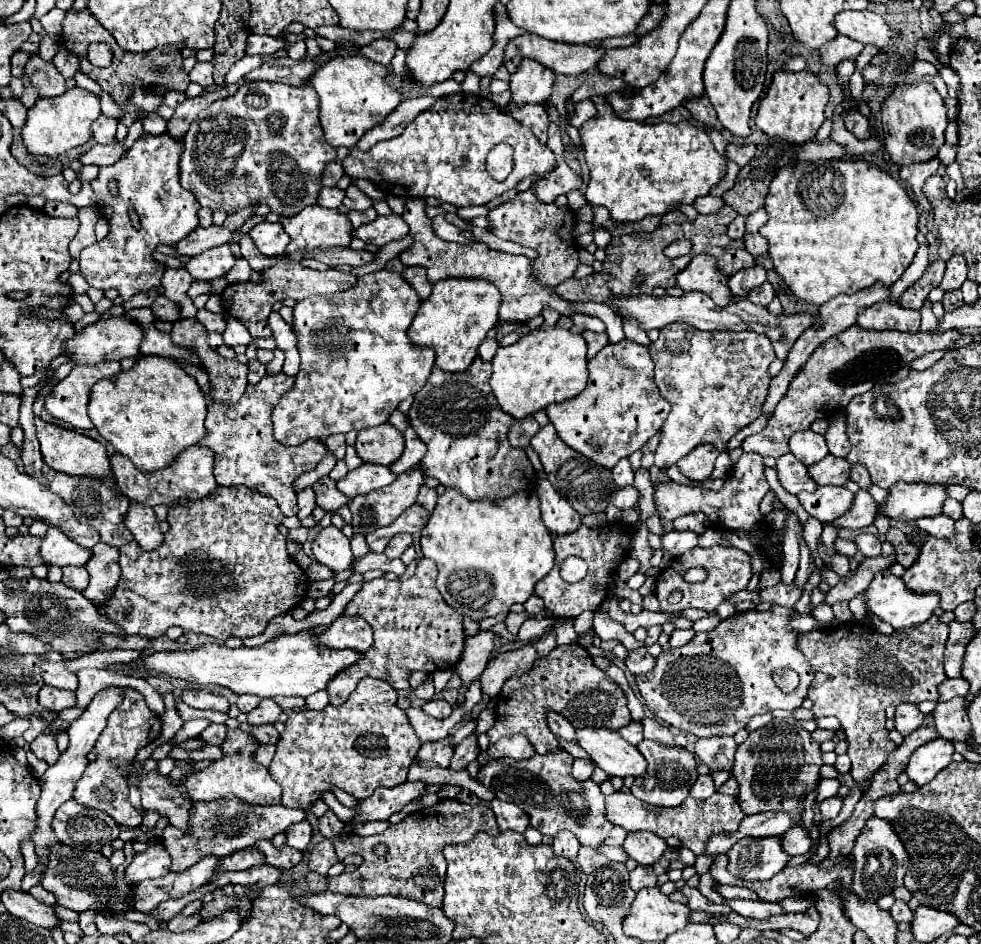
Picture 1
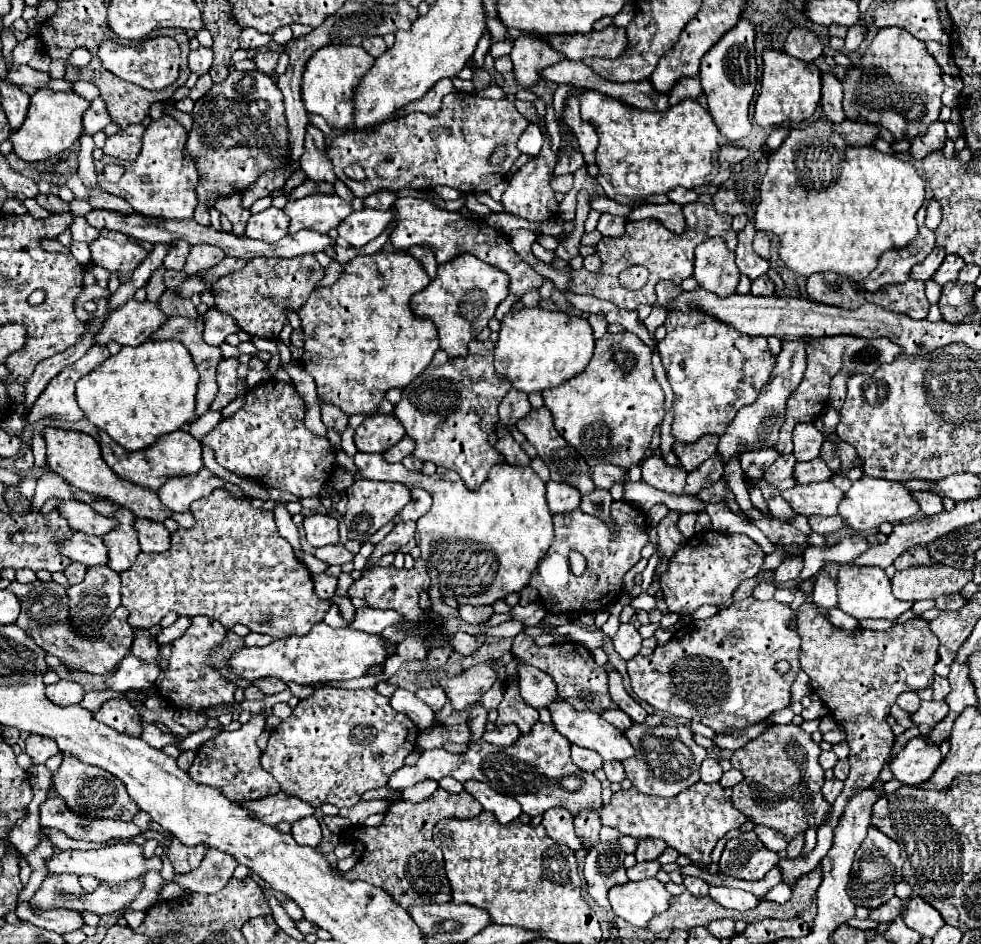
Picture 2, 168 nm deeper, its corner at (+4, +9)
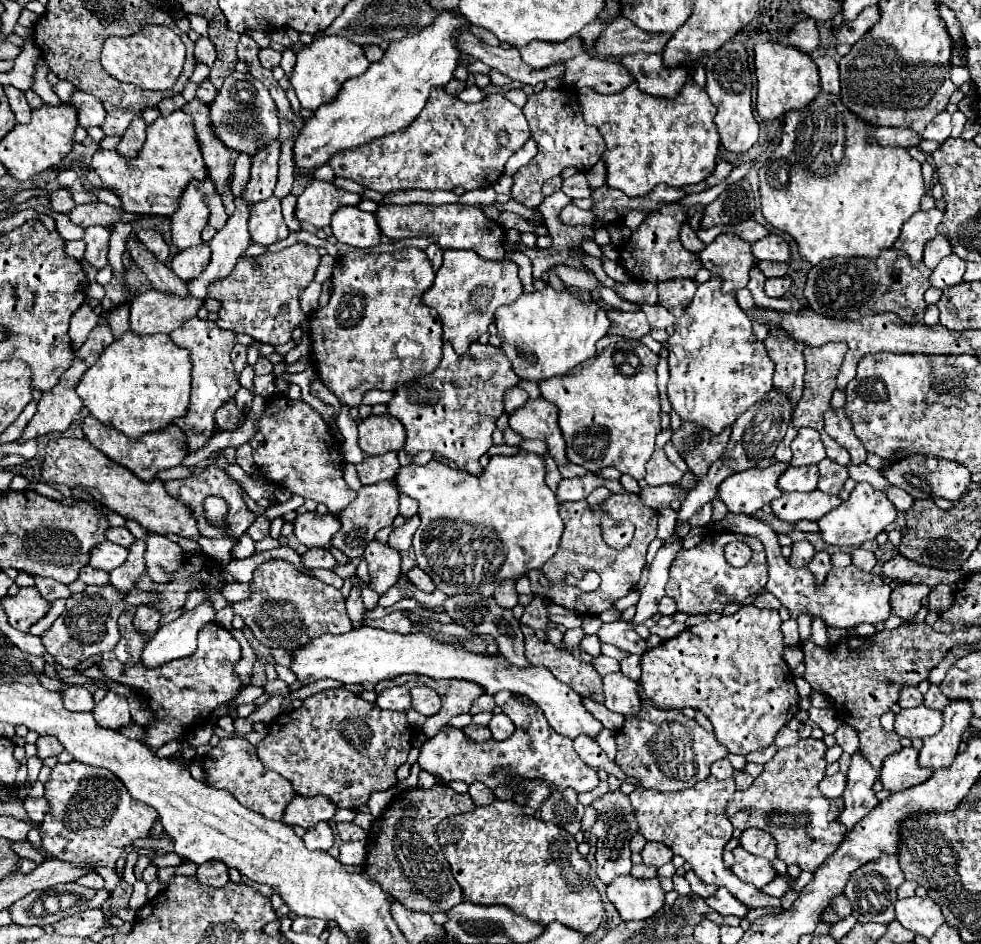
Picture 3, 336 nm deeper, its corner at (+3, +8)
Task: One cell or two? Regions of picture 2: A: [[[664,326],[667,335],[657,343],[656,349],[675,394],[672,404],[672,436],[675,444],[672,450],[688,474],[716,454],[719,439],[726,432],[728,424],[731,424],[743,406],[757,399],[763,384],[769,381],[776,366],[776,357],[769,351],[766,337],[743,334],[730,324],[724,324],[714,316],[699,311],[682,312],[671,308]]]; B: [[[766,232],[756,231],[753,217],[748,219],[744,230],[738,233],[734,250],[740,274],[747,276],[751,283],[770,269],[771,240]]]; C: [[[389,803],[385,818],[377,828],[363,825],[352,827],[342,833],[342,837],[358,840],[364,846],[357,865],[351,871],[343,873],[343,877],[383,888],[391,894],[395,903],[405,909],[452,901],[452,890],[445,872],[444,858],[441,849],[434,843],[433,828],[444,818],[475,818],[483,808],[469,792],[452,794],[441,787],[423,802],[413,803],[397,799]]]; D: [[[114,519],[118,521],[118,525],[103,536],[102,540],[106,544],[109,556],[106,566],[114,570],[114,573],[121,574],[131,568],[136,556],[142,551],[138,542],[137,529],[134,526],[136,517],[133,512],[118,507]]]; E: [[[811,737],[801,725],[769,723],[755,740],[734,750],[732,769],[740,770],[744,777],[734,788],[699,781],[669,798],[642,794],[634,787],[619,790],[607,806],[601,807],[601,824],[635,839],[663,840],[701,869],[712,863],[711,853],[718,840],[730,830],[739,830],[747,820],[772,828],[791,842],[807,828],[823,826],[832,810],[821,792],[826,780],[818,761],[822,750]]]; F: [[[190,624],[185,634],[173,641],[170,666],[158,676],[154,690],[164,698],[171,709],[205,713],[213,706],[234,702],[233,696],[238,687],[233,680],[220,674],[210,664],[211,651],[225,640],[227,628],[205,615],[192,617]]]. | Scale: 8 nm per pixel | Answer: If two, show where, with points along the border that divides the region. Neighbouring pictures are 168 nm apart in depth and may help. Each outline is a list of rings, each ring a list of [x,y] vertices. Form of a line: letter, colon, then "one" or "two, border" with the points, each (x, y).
A: two, border (720, 436), (717, 434), (706, 434), (694, 441), (675, 441)
B: two, border (756, 231), (751, 247), (758, 255), (769, 261)
C: one
D: one
E: two, border (732, 788), (731, 803), (747, 819)
F: one

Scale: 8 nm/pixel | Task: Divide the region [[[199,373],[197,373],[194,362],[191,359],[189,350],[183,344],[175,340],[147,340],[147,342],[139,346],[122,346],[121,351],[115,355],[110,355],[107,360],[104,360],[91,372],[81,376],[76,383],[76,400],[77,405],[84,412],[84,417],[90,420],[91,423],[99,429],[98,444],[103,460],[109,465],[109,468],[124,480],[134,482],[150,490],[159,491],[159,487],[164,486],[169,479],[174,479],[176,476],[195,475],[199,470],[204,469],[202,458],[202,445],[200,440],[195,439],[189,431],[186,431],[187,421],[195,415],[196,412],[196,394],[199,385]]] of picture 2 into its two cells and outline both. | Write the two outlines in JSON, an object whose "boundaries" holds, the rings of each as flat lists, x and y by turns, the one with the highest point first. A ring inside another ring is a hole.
{"boundaries":[[[147,340,139,346,122,346,121,351,110,355,76,383,77,405,84,417,115,440,124,451,144,451,164,435,184,429,196,412,196,394,199,385,189,350,175,340]],[[186,429,175,430,170,435,164,435,144,451,124,451,123,447,108,437,104,431,98,432,98,444,103,460,109,468,124,480,134,482,150,490,159,491,169,479,176,476,195,475,204,469,202,445]]]}

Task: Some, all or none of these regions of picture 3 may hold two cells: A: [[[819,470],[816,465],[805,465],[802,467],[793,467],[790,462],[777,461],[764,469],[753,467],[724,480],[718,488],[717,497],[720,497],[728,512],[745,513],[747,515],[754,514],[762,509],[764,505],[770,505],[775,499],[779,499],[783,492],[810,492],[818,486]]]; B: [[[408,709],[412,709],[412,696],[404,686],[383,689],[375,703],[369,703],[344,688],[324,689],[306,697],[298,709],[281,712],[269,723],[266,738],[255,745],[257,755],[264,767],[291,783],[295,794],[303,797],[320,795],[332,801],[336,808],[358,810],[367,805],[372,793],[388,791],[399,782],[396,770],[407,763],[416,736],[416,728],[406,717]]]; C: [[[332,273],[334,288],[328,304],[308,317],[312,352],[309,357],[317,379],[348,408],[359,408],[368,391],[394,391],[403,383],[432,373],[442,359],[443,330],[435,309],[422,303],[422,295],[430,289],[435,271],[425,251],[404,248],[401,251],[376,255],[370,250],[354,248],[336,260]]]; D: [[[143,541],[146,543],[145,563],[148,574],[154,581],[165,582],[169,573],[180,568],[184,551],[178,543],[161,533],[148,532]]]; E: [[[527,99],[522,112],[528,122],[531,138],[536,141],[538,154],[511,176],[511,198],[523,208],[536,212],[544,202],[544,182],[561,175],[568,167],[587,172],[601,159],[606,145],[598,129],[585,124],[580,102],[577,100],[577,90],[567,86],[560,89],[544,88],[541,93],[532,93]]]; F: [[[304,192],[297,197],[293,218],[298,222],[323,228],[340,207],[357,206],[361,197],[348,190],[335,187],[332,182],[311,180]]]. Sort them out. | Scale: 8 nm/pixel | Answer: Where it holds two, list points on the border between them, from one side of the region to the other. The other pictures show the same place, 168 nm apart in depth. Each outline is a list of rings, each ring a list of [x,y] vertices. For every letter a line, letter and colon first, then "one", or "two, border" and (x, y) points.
A: two, border (790, 465), (778, 479), (778, 486), (783, 491)
B: two, border (375, 701), (382, 708), (404, 712)
C: one
D: one
E: one
F: one

